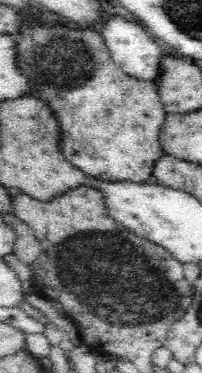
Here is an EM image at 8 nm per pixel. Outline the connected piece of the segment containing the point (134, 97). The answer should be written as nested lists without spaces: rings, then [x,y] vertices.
[[[28,18],[28,20],[26,20],[26,22],[24,22],[24,24],[22,24],[22,25],[21,25],[21,21],[22,21],[22,20],[20,20],[20,24],[19,24],[19,25],[18,25],[18,28],[20,28],[20,30],[18,30],[18,29],[17,29],[17,31],[18,31],[18,38],[16,38],[16,60],[18,60],[18,62],[16,62],[16,64],[18,64],[18,70],[20,70],[20,74],[22,74],[22,76],[24,76],[24,78],[28,78],[28,84],[30,84],[30,86],[32,86],[32,88],[34,88],[34,90],[36,90],[36,92],[42,92],[42,94],[44,94],[44,96],[46,96],[46,102],[48,102],[48,104],[47,104],[47,105],[48,105],[48,109],[50,109],[50,111],[52,111],[52,112],[54,112],[54,118],[56,118],[56,120],[58,120],[58,126],[60,126],[60,132],[62,132],[62,140],[60,140],[60,144],[62,144],[62,146],[60,146],[60,150],[61,150],[61,151],[62,151],[62,154],[63,154],[63,155],[64,155],[64,156],[65,156],[65,158],[66,158],[66,159],[67,159],[67,161],[69,161],[69,162],[72,162],[72,165],[73,165],[73,166],[76,166],[76,168],[80,168],[80,170],[82,170],[82,172],[83,172],[83,173],[85,173],[85,174],[86,174],[86,175],[87,175],[87,176],[88,176],[88,174],[90,174],[90,176],[94,176],[94,178],[101,178],[101,179],[102,179],[102,180],[132,180],[132,181],[134,181],[134,182],[147,182],[147,181],[151,181],[151,174],[152,174],[152,168],[154,168],[154,164],[155,164],[155,163],[156,163],[156,160],[159,160],[159,159],[158,159],[158,158],[160,158],[160,156],[162,156],[162,148],[160,148],[160,144],[158,144],[158,132],[160,132],[160,126],[162,126],[162,122],[164,122],[164,118],[165,118],[165,116],[164,116],[164,112],[165,112],[165,110],[164,110],[164,108],[162,108],[162,104],[160,104],[160,96],[158,96],[158,91],[156,91],[156,85],[155,85],[155,84],[154,84],[154,82],[153,82],[153,81],[150,81],[150,80],[136,80],[136,78],[132,78],[132,76],[128,76],[128,74],[124,74],[124,72],[120,72],[120,70],[121,70],[121,68],[116,68],[116,66],[114,66],[114,64],[115,64],[115,62],[114,62],[114,61],[113,61],[113,60],[112,60],[112,57],[111,57],[111,56],[110,56],[110,53],[109,53],[109,48],[108,48],[108,47],[107,47],[107,46],[106,46],[106,45],[105,45],[105,42],[104,42],[104,41],[103,41],[103,36],[100,36],[100,34],[98,34],[98,32],[94,32],[94,30],[70,30],[70,28],[64,28],[64,26],[60,26],[60,24],[54,24],[54,22],[52,22],[52,24],[50,24],[50,22],[48,22],[48,24],[46,24],[46,22],[42,22],[42,20],[34,20],[34,18]]]

